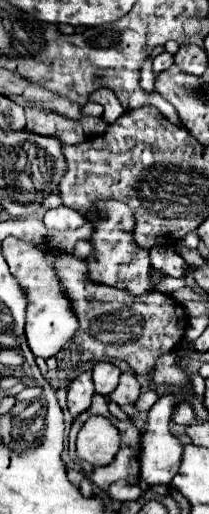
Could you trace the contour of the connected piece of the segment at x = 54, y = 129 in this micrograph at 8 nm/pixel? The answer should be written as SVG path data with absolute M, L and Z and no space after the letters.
M27 108L27 130L35 132L39 136L55 136L59 138L63 144L81 144L83 140L87 140L83 126L71 118L65 116L57 116L53 112L41 112L41 110L33 110Z

